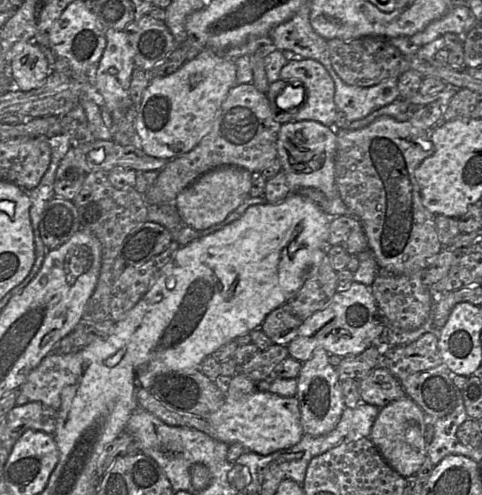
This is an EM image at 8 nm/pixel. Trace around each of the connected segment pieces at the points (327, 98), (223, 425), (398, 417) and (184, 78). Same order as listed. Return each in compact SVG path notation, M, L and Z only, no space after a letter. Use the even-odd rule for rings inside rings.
M296 58L284 65L280 71L280 80L288 84L301 85L305 89L305 100L293 115L293 120L313 120L330 127L338 111L334 103L335 87L325 67L318 61L308 58Z
M255 390L237 400L225 400L224 404L205 418L210 436L231 443L241 443L248 451L268 455L297 444L304 435L299 402L296 396L283 397L269 391Z
M404 396L380 408L369 438L386 462L404 478L420 469L427 455L427 415L409 396Z
M204 50L177 71L150 81L135 119L141 149L149 156L172 160L191 151L216 118L228 92L236 85L235 60Z

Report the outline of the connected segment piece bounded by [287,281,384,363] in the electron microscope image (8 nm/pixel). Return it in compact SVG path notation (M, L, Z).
M352 281L343 290L337 290L330 303L322 310L313 313L298 328L296 337L287 345L289 357L304 363L311 358L317 348L341 358L357 356L371 345L378 345L384 330L371 287Z

